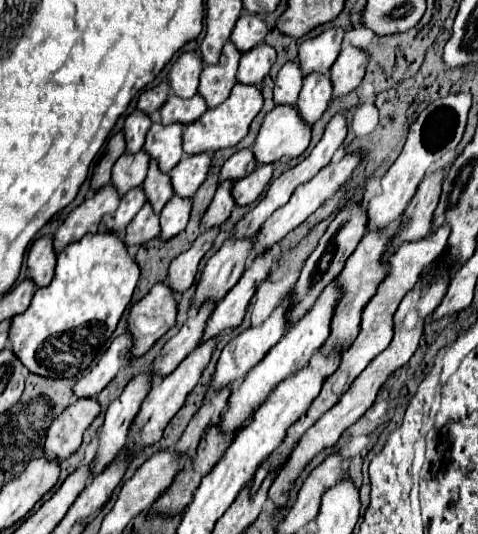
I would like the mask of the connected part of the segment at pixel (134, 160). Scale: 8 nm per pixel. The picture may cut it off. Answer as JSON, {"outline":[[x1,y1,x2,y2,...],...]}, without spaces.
{"outline":[[144,149,138,153,124,153,116,161,116,165,112,169,112,183,116,185,120,195,124,195,126,189,142,185,146,173,148,173,148,163,150,163,150,159]]}

